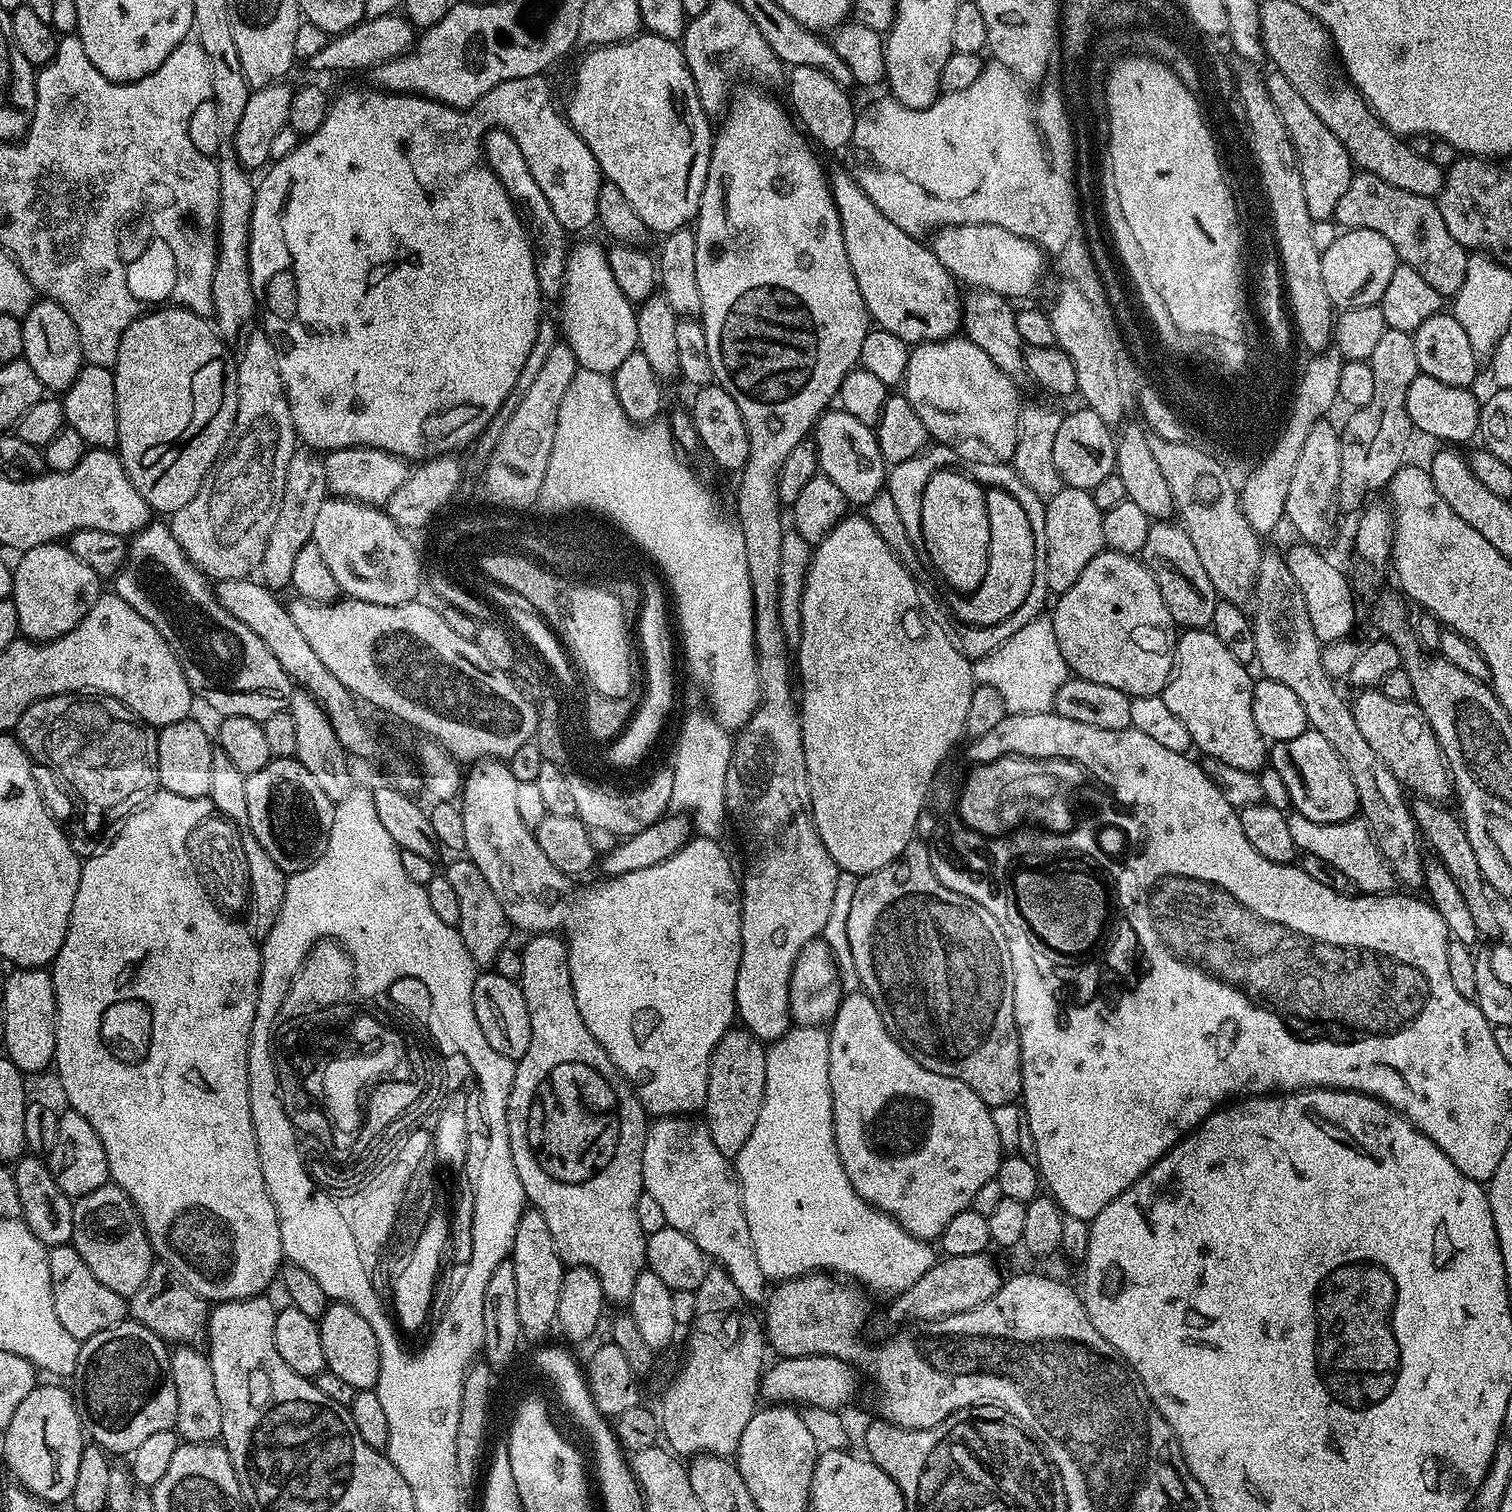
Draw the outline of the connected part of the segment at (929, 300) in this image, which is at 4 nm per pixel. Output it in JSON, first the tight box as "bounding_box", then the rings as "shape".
{"bounding_box":[830,171,962,346],"shape":[[[851,171],[831,173],[830,183],[834,206],[842,224],[842,242],[846,248],[846,258],[858,282],[858,290],[862,294],[864,304],[868,307],[869,317],[879,327],[902,338],[910,346],[955,337],[962,328],[962,292],[957,281],[946,270],[946,266],[938,262],[931,247],[906,230],[894,226],[894,222],[890,222],[890,218],[886,218],[886,214],[882,214],[882,210],[878,210],[878,206],[874,206],[870,198],[866,198],[862,186],[858,186]]]}

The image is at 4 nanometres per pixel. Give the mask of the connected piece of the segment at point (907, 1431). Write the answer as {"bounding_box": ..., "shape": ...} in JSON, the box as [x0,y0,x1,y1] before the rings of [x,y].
{"bounding_box":[864,1406,1000,1504],"shape":[[[978,1406],[960,1408],[954,1414],[945,1418],[944,1422],[932,1428],[904,1428],[892,1424],[883,1418],[875,1418],[864,1432],[864,1444],[867,1457],[876,1464],[890,1478],[894,1479],[903,1494],[905,1503],[911,1504],[917,1498],[918,1483],[922,1476],[922,1470],[928,1464],[930,1452],[935,1443],[940,1442],[948,1433],[958,1430],[967,1424],[981,1425],[984,1419],[999,1419],[1000,1411],[996,1406]]]}

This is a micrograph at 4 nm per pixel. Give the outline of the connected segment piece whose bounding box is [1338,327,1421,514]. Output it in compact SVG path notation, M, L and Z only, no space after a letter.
M1385 327L1378 346L1374 346L1370 363L1374 374L1374 394L1370 402L1351 413L1339 433L1341 476L1338 504L1353 514L1359 513L1369 499L1367 496L1387 486L1396 471L1406 463L1404 451L1408 448L1408 439L1414 436L1412 419L1406 410L1406 390L1410 390L1410 382L1421 375L1412 333L1390 327Z

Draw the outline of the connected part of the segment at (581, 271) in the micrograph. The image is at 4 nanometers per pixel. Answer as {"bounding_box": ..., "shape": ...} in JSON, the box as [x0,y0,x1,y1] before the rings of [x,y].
{"bounding_box":[558,245,637,373],"shape":[[[571,245],[564,290],[558,303],[560,320],[564,323],[563,339],[573,350],[583,371],[614,373],[625,358],[630,358],[630,354],[637,351],[636,308],[633,301],[628,300],[622,290],[618,290],[618,282],[614,282],[614,274],[610,274],[605,245]]]}

